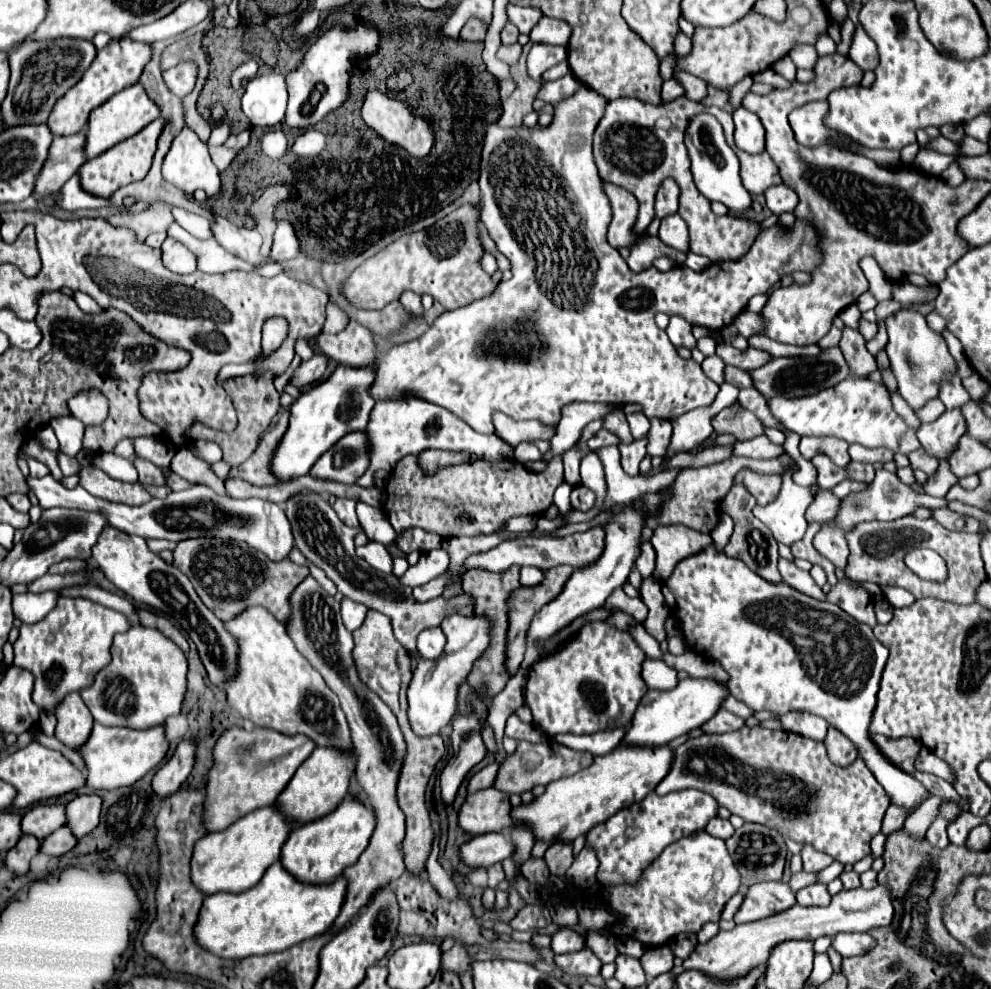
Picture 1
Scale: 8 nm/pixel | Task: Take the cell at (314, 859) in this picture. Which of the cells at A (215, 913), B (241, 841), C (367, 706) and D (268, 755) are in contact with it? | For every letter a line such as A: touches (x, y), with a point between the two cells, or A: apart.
A: touches (304, 880)
B: touches (285, 841)
C: touches (371, 835)
D: apart

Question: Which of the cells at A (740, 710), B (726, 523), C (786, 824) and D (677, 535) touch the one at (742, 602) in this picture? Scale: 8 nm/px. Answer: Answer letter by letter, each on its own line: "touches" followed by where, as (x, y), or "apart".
A: touches (743, 702)
B: touches (715, 548)
C: touches (875, 778)
D: touches (686, 558)

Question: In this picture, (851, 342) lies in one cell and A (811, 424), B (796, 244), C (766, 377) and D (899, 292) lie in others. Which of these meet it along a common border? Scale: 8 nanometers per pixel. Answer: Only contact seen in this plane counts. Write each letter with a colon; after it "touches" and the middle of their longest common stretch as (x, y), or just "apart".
A: touches (858, 377)
B: apart
C: touches (844, 359)
D: apart

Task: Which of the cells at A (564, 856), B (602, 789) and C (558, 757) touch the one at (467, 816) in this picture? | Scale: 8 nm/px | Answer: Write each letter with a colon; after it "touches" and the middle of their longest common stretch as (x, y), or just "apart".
A: apart
B: touches (511, 814)
C: touches (502, 790)

